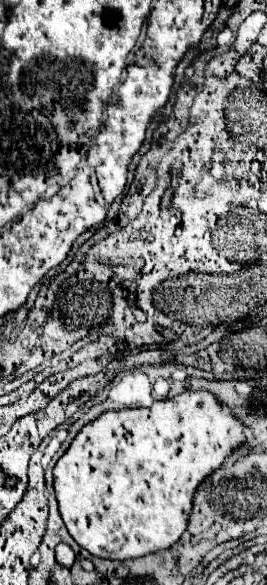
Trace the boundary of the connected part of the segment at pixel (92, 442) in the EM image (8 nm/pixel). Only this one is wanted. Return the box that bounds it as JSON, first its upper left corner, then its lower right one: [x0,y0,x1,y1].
[54,392,244,560]

